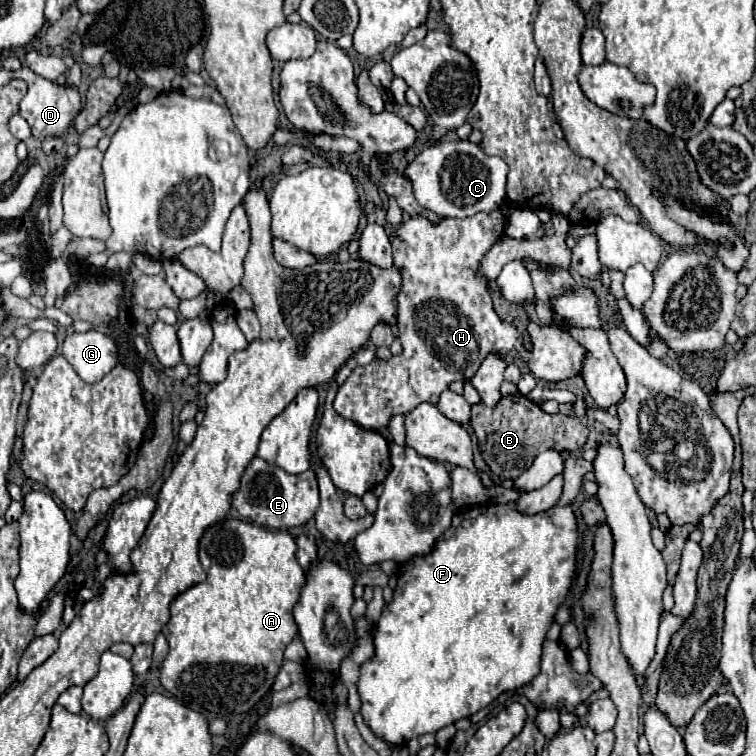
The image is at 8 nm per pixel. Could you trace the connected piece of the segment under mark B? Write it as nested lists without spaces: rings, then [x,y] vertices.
[[[523,394],[505,396],[495,408],[489,408],[483,402],[473,406],[471,426],[479,440],[481,456],[499,482],[521,476],[543,450],[555,448],[559,452],[579,452],[589,434],[579,420],[565,414],[547,414]]]

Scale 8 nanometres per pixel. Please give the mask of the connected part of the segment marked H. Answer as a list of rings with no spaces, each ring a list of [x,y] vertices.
[[[501,210],[479,212],[469,218],[441,218],[441,222],[429,222],[421,216],[411,216],[401,222],[395,230],[393,238],[393,268],[401,272],[401,288],[397,294],[397,326],[401,328],[401,344],[403,352],[389,360],[375,358],[367,366],[357,366],[345,384],[339,388],[335,398],[335,410],[353,420],[355,424],[371,430],[383,430],[391,416],[409,414],[421,402],[437,402],[441,392],[449,388],[455,380],[471,380],[479,370],[481,362],[487,354],[497,354],[501,358],[521,358],[527,368],[541,380],[561,382],[567,380],[581,370],[581,360],[585,356],[585,348],[575,342],[567,332],[553,326],[537,326],[531,322],[531,350],[525,348],[523,334],[497,316],[493,310],[491,294],[487,290],[487,282],[481,276],[481,260],[489,252],[489,248],[503,236],[505,214]]]

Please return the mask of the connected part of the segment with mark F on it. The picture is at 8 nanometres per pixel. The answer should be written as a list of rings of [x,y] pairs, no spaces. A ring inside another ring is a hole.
[[[485,502],[475,508],[459,510],[453,516],[453,526],[445,532],[443,540],[437,542],[435,550],[427,556],[417,556],[411,562],[401,566],[397,588],[393,592],[393,602],[383,608],[381,620],[375,628],[373,634],[373,644],[375,644],[375,656],[373,660],[361,664],[361,678],[359,678],[359,696],[361,696],[361,712],[367,722],[367,726],[373,730],[375,736],[383,738],[389,744],[405,744],[407,740],[427,734],[427,732],[437,732],[439,728],[447,724],[455,724],[461,718],[469,718],[471,714],[479,712],[485,708],[489,702],[493,702],[499,694],[521,688],[529,684],[539,670],[541,662],[541,648],[545,642],[545,634],[563,604],[565,596],[569,594],[575,568],[577,568],[577,550],[579,550],[579,530],[577,530],[577,516],[573,510],[573,504],[559,506],[555,504],[553,508],[539,512],[539,514],[523,514],[517,510],[515,502],[509,504],[495,504],[495,502]]]

